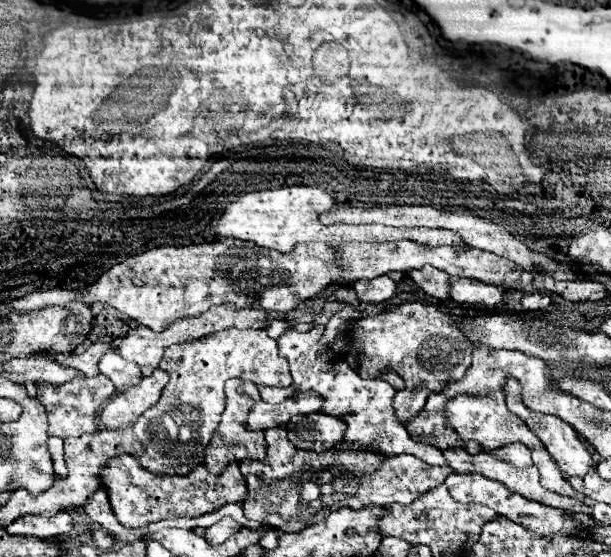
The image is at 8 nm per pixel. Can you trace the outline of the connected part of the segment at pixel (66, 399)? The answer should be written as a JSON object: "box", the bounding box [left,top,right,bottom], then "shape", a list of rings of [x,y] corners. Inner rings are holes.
{"box":[37,375,115,439],"shape":[[[105,375],[75,377],[73,381],[67,381],[63,385],[39,383],[37,393],[39,393],[39,403],[45,407],[49,417],[49,435],[67,439],[67,437],[79,437],[83,433],[93,433],[99,429],[97,413],[103,407],[103,403],[115,393],[115,385]]]}

